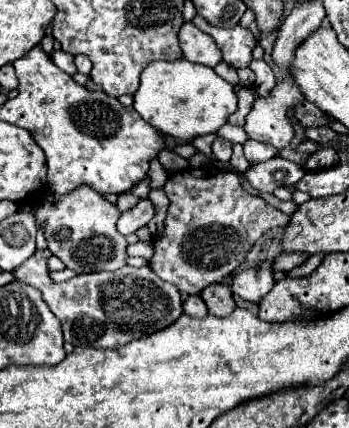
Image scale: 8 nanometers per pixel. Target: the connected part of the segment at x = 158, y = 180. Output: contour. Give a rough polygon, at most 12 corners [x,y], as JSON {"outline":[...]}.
{"outline":[[157,159],[149,163],[151,189],[167,181],[163,165]]}

